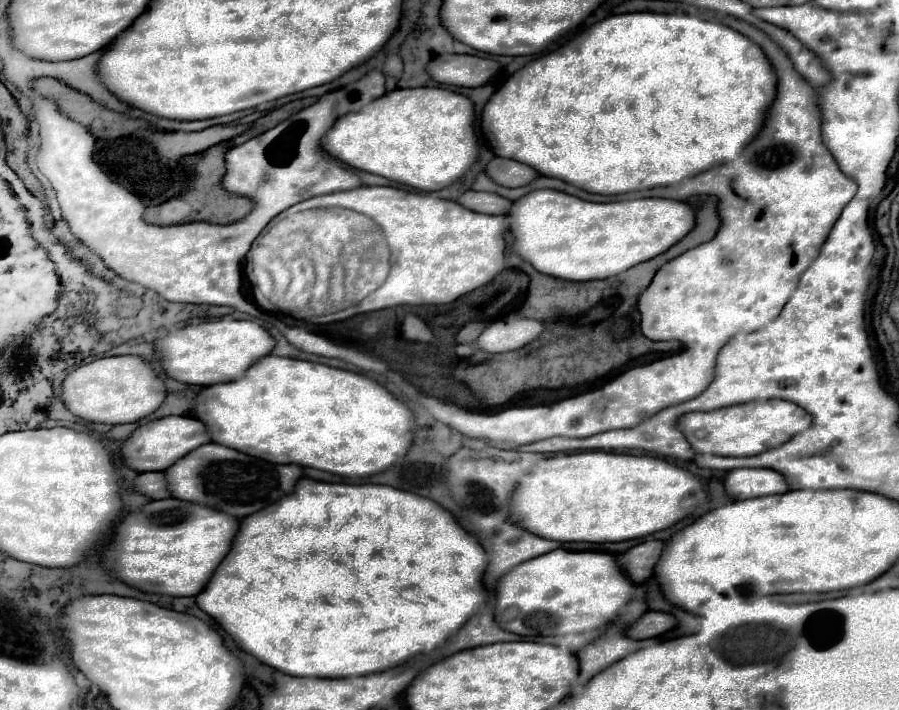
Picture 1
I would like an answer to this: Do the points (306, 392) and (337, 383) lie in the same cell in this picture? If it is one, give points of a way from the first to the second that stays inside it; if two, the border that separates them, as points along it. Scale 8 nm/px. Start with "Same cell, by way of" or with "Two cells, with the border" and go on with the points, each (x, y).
Same cell, by way of (332, 373), (336, 377)

